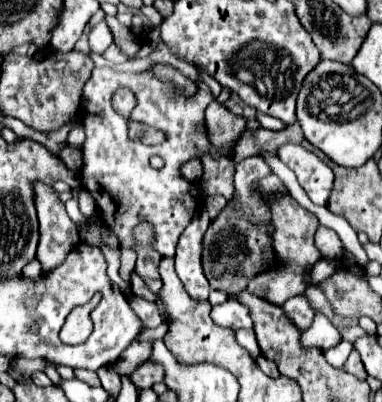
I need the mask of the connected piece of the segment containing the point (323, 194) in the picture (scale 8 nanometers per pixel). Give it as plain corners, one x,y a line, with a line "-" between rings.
284,144
276,150
276,156
290,168
294,170
300,186
306,190
308,198
318,204
326,206
330,190
332,190
332,168
324,164
314,152
308,152
302,146
296,144

